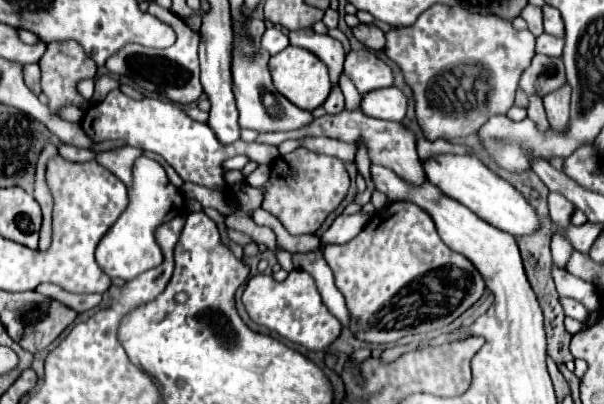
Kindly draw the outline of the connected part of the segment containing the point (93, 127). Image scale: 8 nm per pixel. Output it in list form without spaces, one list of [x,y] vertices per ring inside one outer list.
[[[111,90],[101,104],[89,108],[83,116],[81,126],[93,142],[125,140],[129,146],[155,152],[163,156],[185,182],[193,182],[211,190],[227,188],[225,168],[223,168],[223,162],[227,158],[245,154],[257,160],[259,164],[271,164],[275,158],[279,158],[277,146],[269,146],[269,144],[243,142],[243,140],[237,140],[233,144],[221,144],[215,132],[209,128],[209,124],[189,118],[185,110],[181,110],[175,102],[163,102],[153,98],[135,100],[119,90]]]

